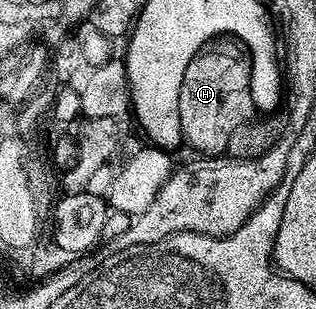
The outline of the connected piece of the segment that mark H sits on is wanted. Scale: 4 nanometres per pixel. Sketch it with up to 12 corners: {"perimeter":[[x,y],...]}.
{"perimeter":[[219,30],[176,89],[179,140],[254,161],[277,143],[255,49]]}

